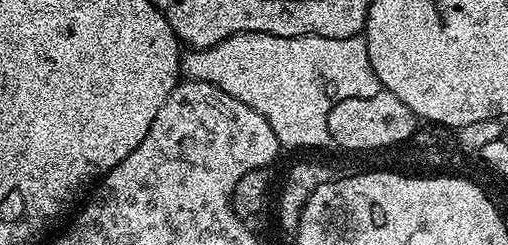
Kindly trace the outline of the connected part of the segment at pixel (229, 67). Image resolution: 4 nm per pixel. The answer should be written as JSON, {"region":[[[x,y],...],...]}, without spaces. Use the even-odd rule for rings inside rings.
{"region":[[[238,33],[208,49],[191,49],[181,57],[181,73],[192,81],[213,83],[221,87],[225,95],[241,99],[245,107],[253,107],[257,115],[265,115],[273,135],[277,135],[280,146],[287,149],[315,149],[328,144],[331,136],[327,130],[329,111],[341,99],[369,99],[369,95],[381,92],[381,86],[373,67],[369,63],[367,42],[362,36],[349,39],[328,37],[278,37],[268,33]]]}

